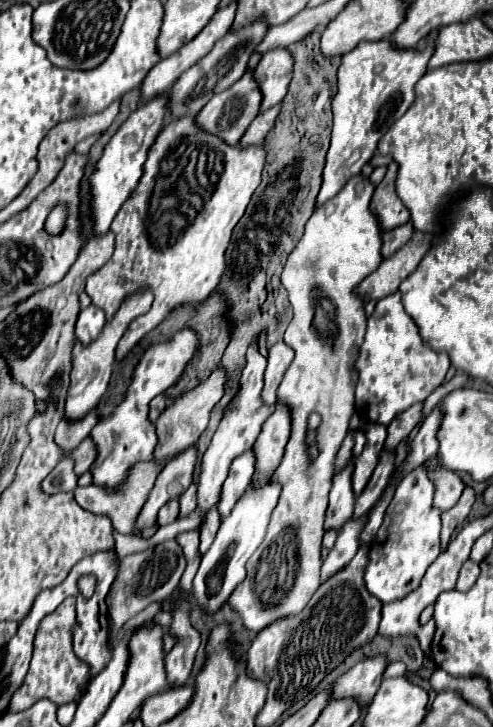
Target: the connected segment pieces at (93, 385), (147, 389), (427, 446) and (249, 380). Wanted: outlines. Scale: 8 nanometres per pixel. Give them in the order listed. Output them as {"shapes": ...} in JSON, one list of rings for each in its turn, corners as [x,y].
{"shapes":[[[[139,288],[135,294],[127,296],[127,298],[121,302],[117,314],[105,324],[105,328],[101,330],[101,334],[99,334],[97,340],[93,340],[88,346],[83,346],[76,340],[72,352],[71,386],[69,386],[69,392],[67,392],[65,418],[69,418],[71,422],[73,422],[73,420],[81,420],[87,412],[91,412],[91,410],[99,404],[101,396],[103,396],[105,390],[107,390],[111,372],[113,372],[117,342],[121,340],[121,336],[123,336],[123,332],[127,330],[127,326],[131,324],[131,320],[135,320],[137,316],[149,312],[151,302],[153,302],[151,290],[149,290],[149,288]]],[[[185,328],[185,330],[175,332],[171,340],[157,342],[149,350],[145,350],[145,354],[141,356],[141,360],[133,372],[133,380],[131,380],[131,386],[127,388],[123,402],[119,406],[115,406],[115,410],[109,416],[105,416],[103,420],[99,420],[99,424],[91,430],[91,440],[97,446],[97,458],[89,472],[93,476],[95,486],[115,490],[137,462],[153,460],[157,434],[155,434],[155,426],[151,424],[149,416],[147,416],[149,402],[179,382],[185,366],[195,356],[199,342],[201,342],[199,332],[195,332],[193,328]]],[[[437,404],[431,414],[425,418],[425,422],[421,424],[413,444],[411,444],[411,454],[401,462],[401,466],[397,468],[395,476],[405,476],[407,472],[411,472],[413,468],[421,466],[427,458],[431,456],[437,456],[437,450],[439,450],[439,442],[435,440],[435,432],[439,430],[439,424],[441,424],[441,418],[443,418],[443,412],[441,412],[441,406]]],[[[253,344],[247,350],[247,366],[243,368],[239,392],[231,400],[231,404],[227,406],[225,416],[223,416],[223,420],[221,420],[221,424],[219,424],[219,428],[217,428],[205,456],[203,456],[203,462],[201,462],[201,474],[199,474],[199,482],[197,482],[197,506],[203,512],[207,512],[211,506],[217,504],[219,494],[221,494],[221,486],[223,486],[227,474],[229,474],[231,460],[253,446],[253,442],[257,440],[257,436],[261,432],[261,426],[263,426],[263,422],[267,418],[267,410],[269,410],[269,414],[275,410],[275,406],[267,408],[267,404],[261,398],[265,364],[267,364],[267,360],[259,354],[259,346]]]]}

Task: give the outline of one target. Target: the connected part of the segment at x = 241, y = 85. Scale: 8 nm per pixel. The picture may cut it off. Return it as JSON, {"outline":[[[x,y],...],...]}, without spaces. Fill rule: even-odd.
{"outline":[[[251,70],[251,72],[245,72],[243,78],[237,80],[231,88],[223,90],[223,92],[217,94],[215,98],[211,98],[211,100],[203,106],[203,110],[199,112],[197,120],[199,120],[199,124],[201,124],[207,132],[219,136],[219,138],[225,140],[229,146],[235,146],[235,144],[239,144],[239,140],[241,140],[241,136],[245,134],[245,130],[247,130],[247,126],[251,124],[251,120],[257,116],[259,106],[261,106],[261,100],[263,100],[263,96],[261,96],[259,84],[255,82],[253,70]],[[245,94],[247,94],[247,104],[245,104]]]}

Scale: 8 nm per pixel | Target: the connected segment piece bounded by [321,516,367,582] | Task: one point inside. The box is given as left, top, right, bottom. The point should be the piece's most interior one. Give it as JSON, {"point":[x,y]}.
{"point":[347,544]}

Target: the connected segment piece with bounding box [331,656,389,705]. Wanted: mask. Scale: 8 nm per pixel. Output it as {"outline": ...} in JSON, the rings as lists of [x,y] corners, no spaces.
{"outline":[[[373,656],[357,662],[347,674],[343,674],[335,682],[331,696],[333,698],[353,696],[362,705],[367,704],[379,689],[387,664],[389,662],[385,656]]]}

